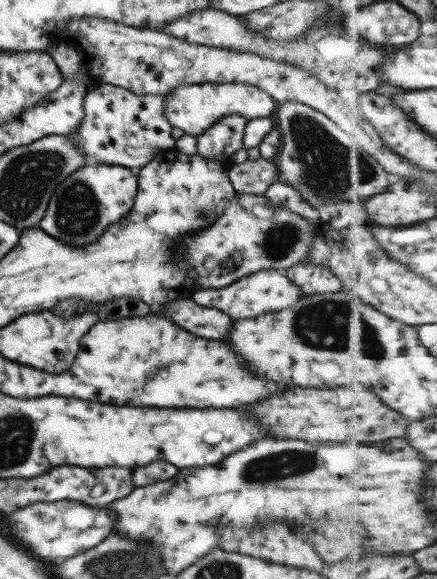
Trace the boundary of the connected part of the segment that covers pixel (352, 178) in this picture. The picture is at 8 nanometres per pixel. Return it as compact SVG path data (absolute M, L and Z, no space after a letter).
M278 103L276 109L281 145L278 150L279 180L289 184L312 208L341 200L360 200L385 192L390 173L366 152L362 137L341 120L326 116L305 104Z

